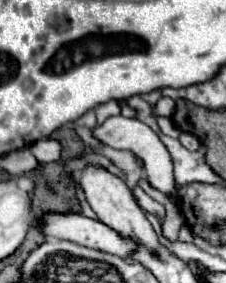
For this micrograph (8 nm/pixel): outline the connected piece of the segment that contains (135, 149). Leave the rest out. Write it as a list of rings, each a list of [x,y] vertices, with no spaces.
[[[116,115],[116,117],[110,117],[106,119],[102,125],[98,125],[94,129],[94,135],[108,147],[112,149],[126,149],[126,151],[132,151],[144,165],[144,171],[148,175],[148,181],[152,187],[156,187],[158,191],[162,191],[164,195],[168,195],[172,201],[174,199],[174,175],[172,175],[172,157],[166,149],[166,145],[160,141],[158,133],[154,133],[146,123],[142,123],[140,119],[128,119],[128,117],[122,117],[122,115]]]

